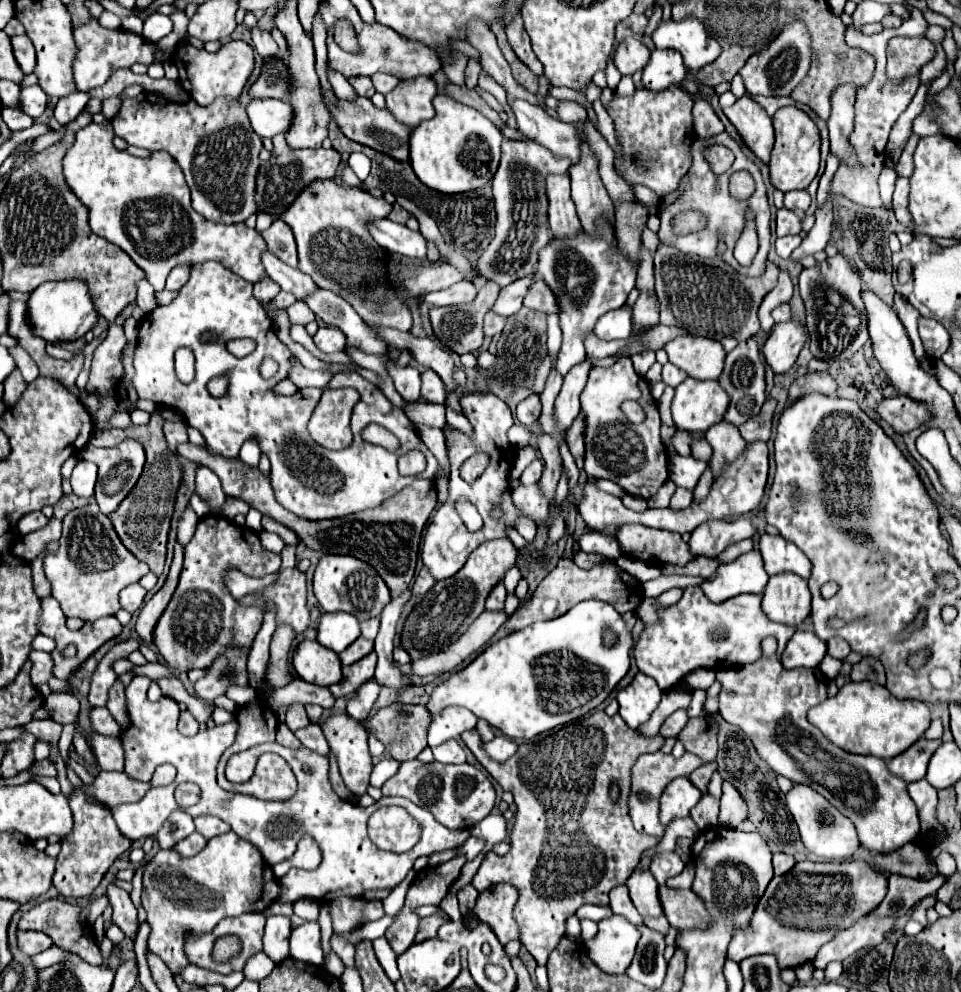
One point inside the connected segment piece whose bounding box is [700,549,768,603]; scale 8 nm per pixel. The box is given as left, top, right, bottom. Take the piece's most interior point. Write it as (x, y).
(745, 574)

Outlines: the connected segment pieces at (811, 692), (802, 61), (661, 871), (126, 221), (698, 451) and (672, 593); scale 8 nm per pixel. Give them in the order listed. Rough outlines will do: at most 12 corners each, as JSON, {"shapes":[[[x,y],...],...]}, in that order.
{"shapes":[[[776,639],[716,671],[720,715],[772,771],[812,785],[892,853],[918,839],[906,783],[808,723],[820,669],[784,669]],[[800,19],[740,69],[750,95],[788,97],[812,63]],[[676,851],[652,857],[650,871],[660,885],[682,873],[684,861]],[[110,121],[64,157],[92,231],[156,291],[216,261],[250,283],[266,243],[192,209],[166,151],[118,151]],[[706,439],[692,443],[694,459],[708,461],[712,447]],[[670,589],[656,601],[664,607],[674,605],[682,597],[682,589]]]}

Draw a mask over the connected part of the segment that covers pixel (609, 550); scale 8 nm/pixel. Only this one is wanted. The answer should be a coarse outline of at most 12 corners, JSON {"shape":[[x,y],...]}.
{"shape":[[596,531],[582,535],[578,547],[608,559],[622,555],[616,537]]}

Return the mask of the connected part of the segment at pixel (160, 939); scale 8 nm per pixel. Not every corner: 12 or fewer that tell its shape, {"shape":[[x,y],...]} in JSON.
{"shape":[[224,833],[146,863],[148,951],[176,975],[184,933],[264,911],[280,883]]}

